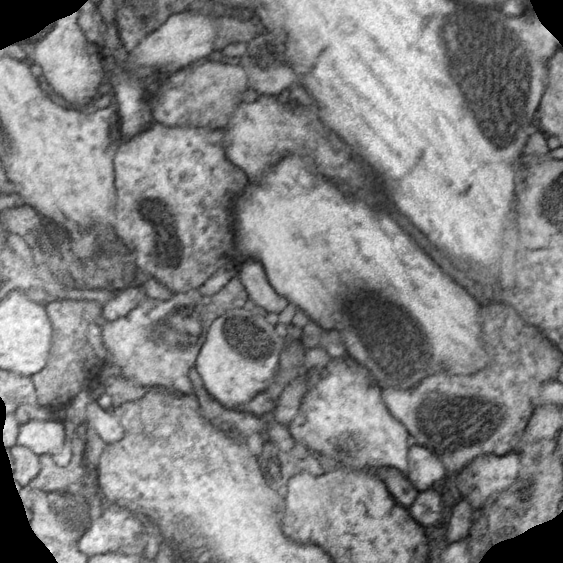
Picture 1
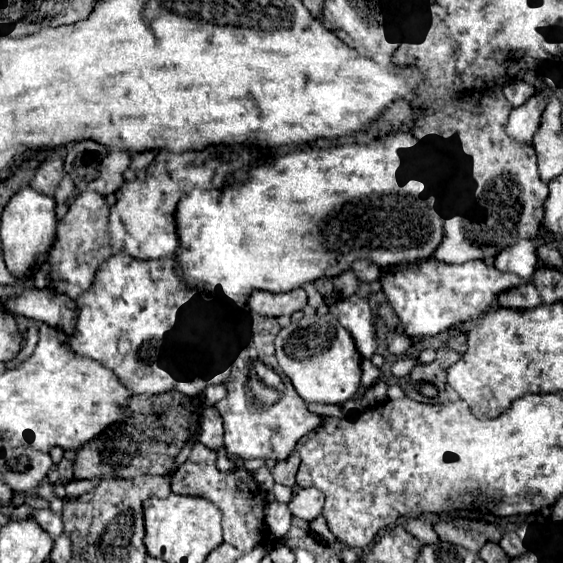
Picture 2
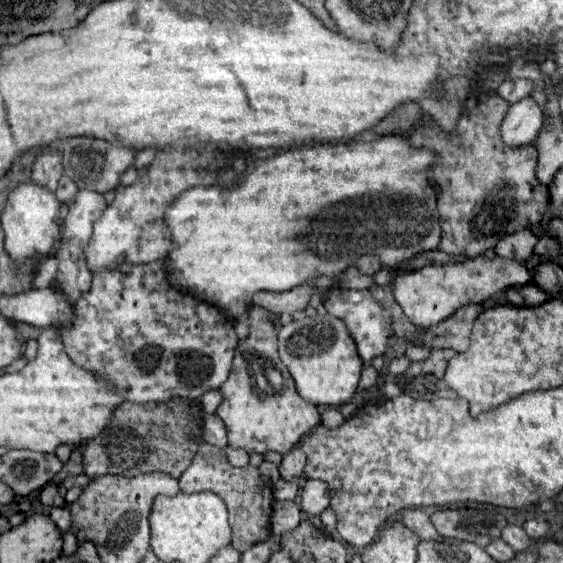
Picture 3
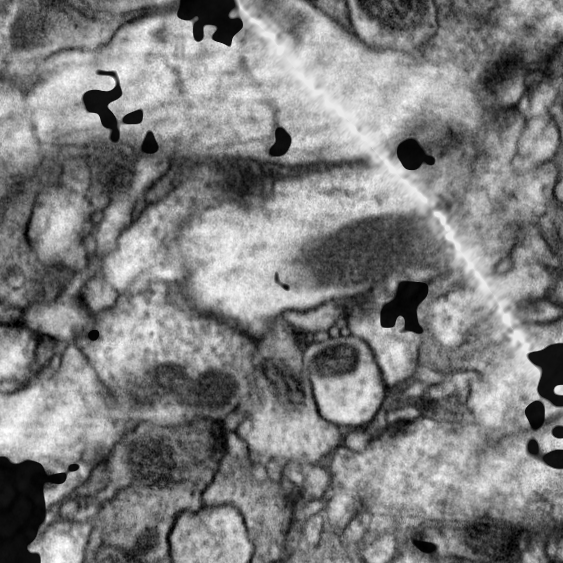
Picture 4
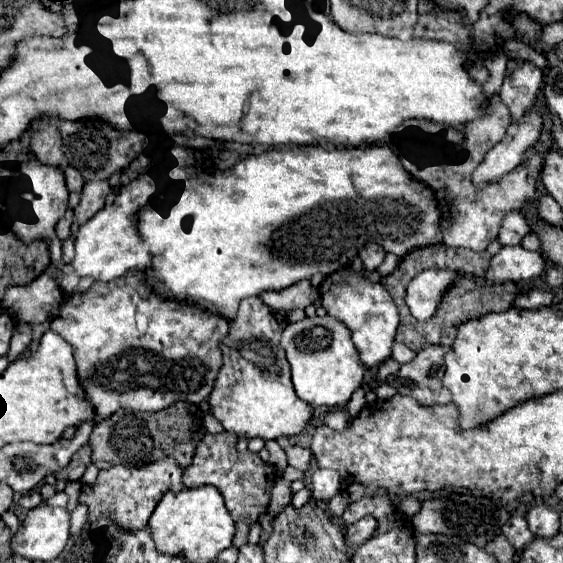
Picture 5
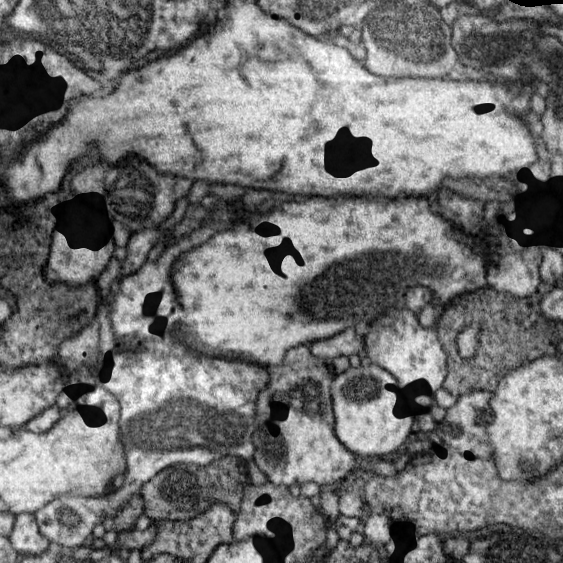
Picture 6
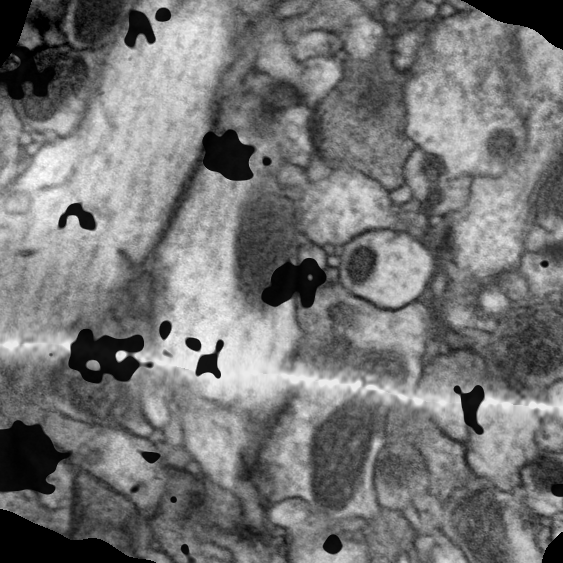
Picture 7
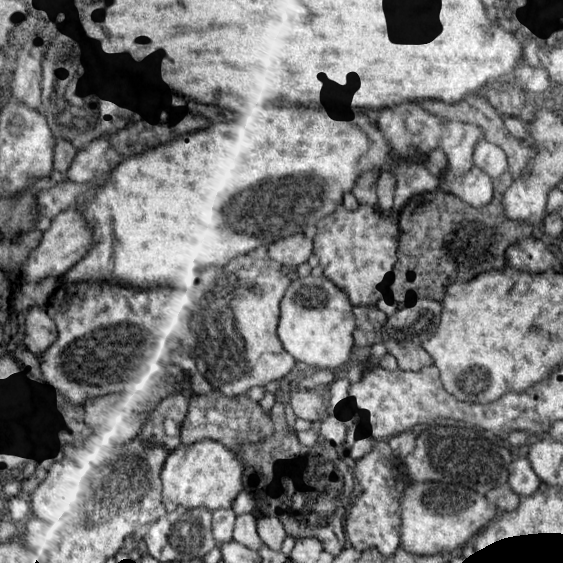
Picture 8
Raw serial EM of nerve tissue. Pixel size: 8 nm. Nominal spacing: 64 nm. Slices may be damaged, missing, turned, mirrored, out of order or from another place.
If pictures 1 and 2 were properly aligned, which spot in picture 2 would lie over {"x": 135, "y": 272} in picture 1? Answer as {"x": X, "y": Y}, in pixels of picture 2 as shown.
{"x": 193, "y": 398}

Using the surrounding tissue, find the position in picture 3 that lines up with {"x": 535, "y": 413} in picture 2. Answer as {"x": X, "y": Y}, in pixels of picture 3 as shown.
{"x": 538, "y": 408}

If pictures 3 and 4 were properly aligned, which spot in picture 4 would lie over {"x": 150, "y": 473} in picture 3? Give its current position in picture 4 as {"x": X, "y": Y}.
{"x": 171, "y": 490}

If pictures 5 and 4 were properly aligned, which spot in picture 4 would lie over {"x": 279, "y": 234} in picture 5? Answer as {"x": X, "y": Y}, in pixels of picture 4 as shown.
{"x": 305, "y": 254}

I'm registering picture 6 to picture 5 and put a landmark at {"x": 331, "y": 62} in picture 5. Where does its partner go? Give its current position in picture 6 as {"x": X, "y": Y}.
{"x": 370, "y": 111}

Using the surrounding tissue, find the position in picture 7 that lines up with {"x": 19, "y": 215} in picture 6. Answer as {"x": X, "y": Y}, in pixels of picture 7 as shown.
{"x": 84, "y": 514}

